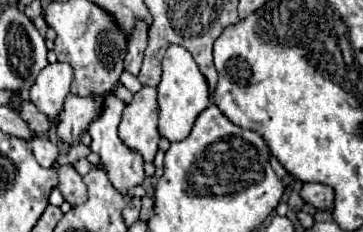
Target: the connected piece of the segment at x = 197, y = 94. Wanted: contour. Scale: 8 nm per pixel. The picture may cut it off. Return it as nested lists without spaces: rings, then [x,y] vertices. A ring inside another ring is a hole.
[[[170,44],[166,54],[164,54],[162,68],[164,68],[164,74],[162,74],[162,80],[158,84],[158,104],[160,104],[158,132],[160,132],[160,136],[168,138],[170,142],[178,142],[190,134],[194,120],[198,118],[198,114],[204,108],[210,106],[212,100],[210,100],[208,82],[206,82],[204,74],[200,72],[192,54],[184,46]]]

